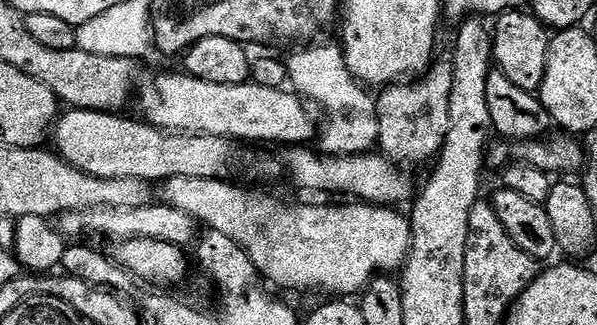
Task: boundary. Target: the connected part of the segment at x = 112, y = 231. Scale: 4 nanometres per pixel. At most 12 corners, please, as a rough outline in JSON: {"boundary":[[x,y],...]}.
{"boundary":[[161,201],[64,211],[57,230],[186,248],[197,224]]}

